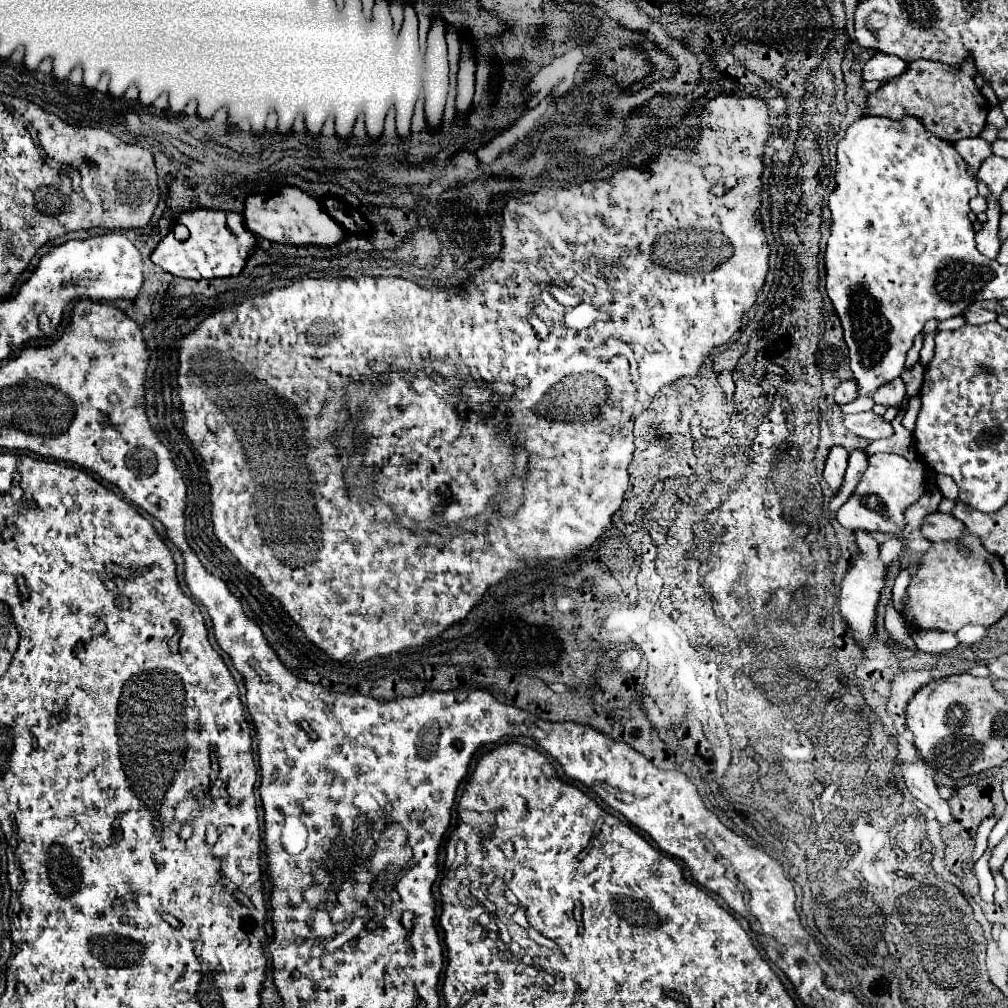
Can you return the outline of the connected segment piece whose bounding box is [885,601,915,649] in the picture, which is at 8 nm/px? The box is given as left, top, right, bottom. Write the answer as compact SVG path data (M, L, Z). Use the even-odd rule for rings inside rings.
M889 601L887 609L885 609L885 629L889 633L889 639L895 641L899 647L903 647L903 649L915 649L911 633L905 627L905 619L893 607L893 601Z

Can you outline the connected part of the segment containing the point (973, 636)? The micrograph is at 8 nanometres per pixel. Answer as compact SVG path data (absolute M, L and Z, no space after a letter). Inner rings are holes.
M965 625L955 635L957 635L959 645L971 647L971 645L979 643L987 635L987 627L983 627L983 625Z

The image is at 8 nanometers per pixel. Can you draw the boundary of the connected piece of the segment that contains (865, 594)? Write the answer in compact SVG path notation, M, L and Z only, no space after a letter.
M857 531L857 547L859 547L859 555L853 559L853 563L849 565L843 581L841 581L841 593L839 593L839 613L845 619L847 627L851 629L851 637L853 641L865 649L873 629L875 629L875 615L877 615L877 601L879 601L879 593L885 587L885 563L879 555L879 541L875 541L867 531Z

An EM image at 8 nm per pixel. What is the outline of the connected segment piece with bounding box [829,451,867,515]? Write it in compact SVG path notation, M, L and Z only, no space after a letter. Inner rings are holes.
M851 451L849 467L847 467L847 473L843 477L843 485L839 487L839 491L835 493L835 497L829 503L831 515L835 515L839 511L839 507L849 499L849 493L853 493L853 489L857 487L857 481L865 473L865 469L867 469L867 455L865 455L865 451Z

